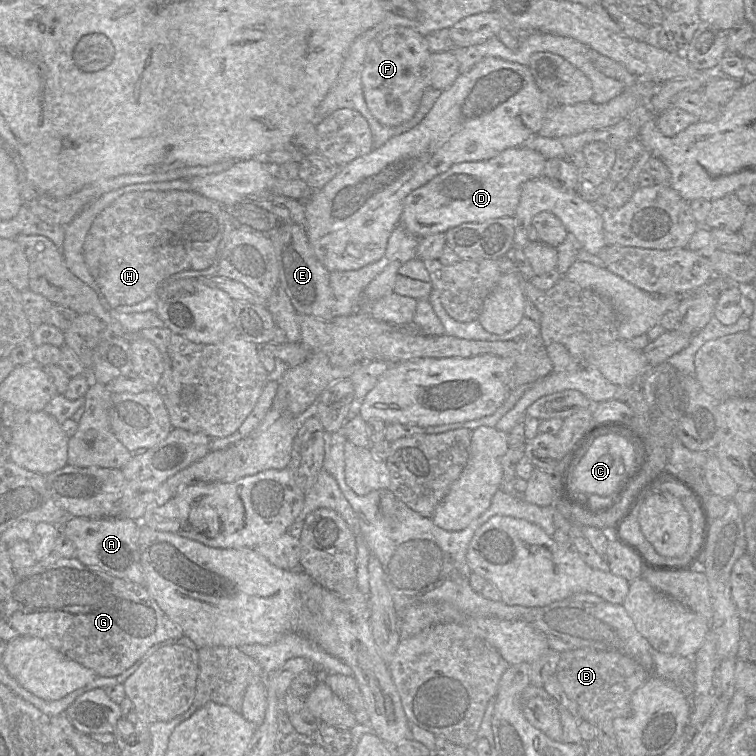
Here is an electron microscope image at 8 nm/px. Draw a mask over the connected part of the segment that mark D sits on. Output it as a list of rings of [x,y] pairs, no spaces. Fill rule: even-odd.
[[[518,146],[488,160],[454,164],[405,198],[400,224],[409,233],[423,238],[464,223],[512,217],[520,201],[522,184],[544,177],[546,161],[541,153]]]

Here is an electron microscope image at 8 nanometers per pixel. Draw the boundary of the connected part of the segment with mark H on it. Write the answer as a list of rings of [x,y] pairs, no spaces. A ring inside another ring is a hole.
[[[143,191],[131,192],[120,196],[111,205],[106,207],[94,219],[83,245],[84,260],[93,277],[105,296],[107,303],[111,308],[122,305],[133,305],[144,301],[151,296],[158,288],[159,284],[167,277],[176,273],[188,270],[202,271],[217,264],[219,254],[225,243],[226,212],[224,208],[214,200],[208,199],[195,191]]]

